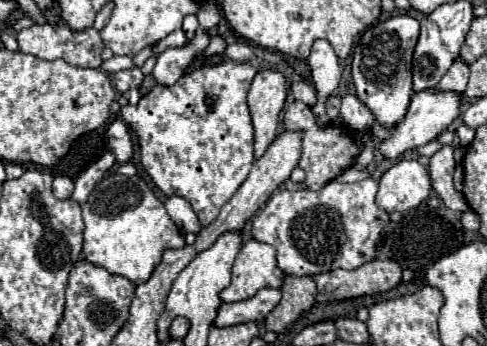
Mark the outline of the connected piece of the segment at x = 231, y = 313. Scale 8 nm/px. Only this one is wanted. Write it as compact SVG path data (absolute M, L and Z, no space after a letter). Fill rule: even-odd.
M262 288L256 296L240 302L222 302L220 312L222 312L222 328L224 326L234 326L242 322L260 322L266 318L266 314L278 304L280 300L280 290L276 288Z

